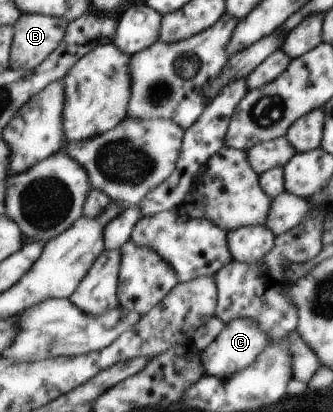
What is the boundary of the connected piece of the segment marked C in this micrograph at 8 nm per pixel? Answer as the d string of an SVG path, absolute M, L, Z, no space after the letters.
M245 317L234 319L223 326L218 336L201 351L202 368L206 375L230 378L232 374L249 367L265 350L266 344L268 344L268 336L262 332L256 321Z

